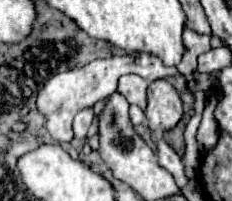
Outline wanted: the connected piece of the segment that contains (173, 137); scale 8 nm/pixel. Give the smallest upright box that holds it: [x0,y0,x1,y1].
[164,113,188,155]

